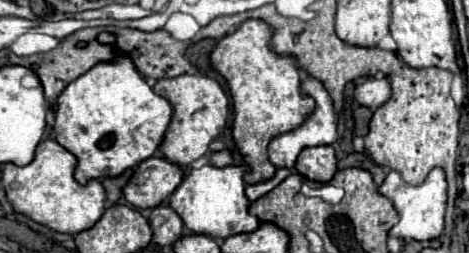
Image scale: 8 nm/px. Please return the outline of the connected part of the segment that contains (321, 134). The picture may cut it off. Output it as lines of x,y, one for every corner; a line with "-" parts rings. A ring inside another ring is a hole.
307,79
303,81
303,93
311,95
315,99
315,111
311,113
311,117
307,117
307,121
289,131
289,133
283,133
279,137
275,137
271,143
269,143
269,161
275,165
275,167
287,167
291,169
299,157
299,153
305,149
305,147
317,147
317,145
333,145
337,139
339,139
339,133
337,133
337,121
335,121
335,109
333,109
333,101
329,97
329,93
323,89
323,85
317,81
317,79

